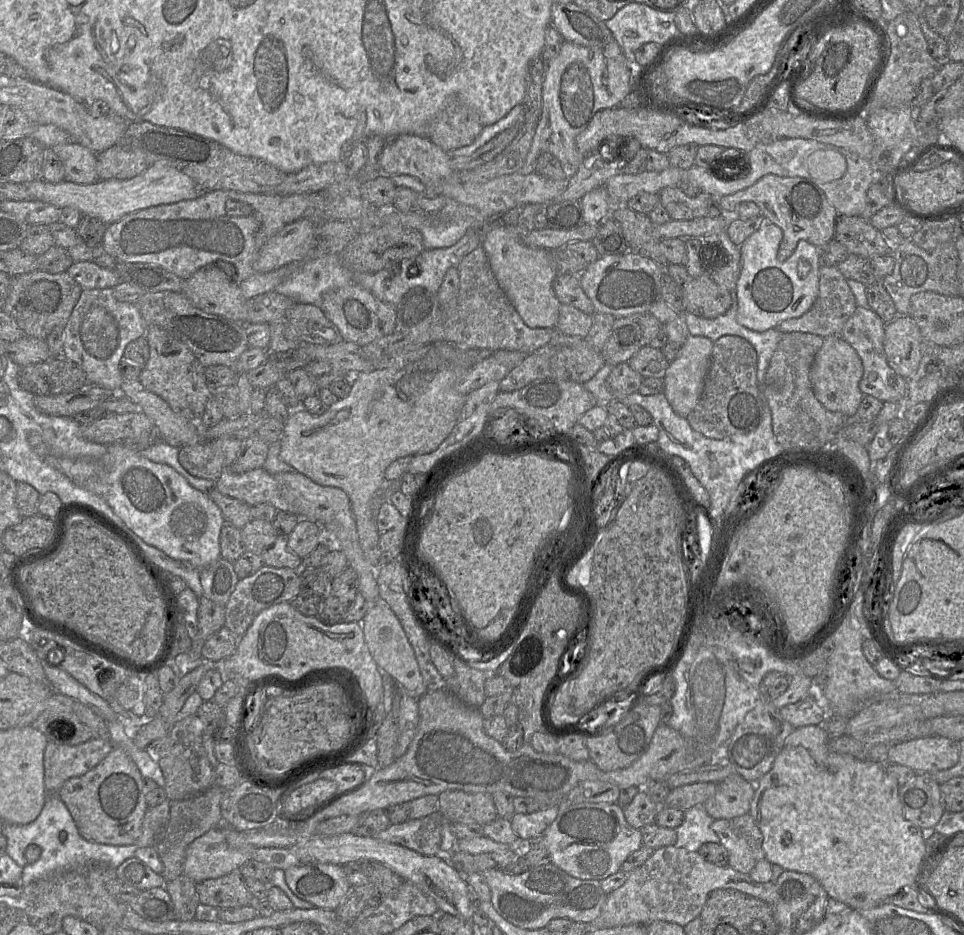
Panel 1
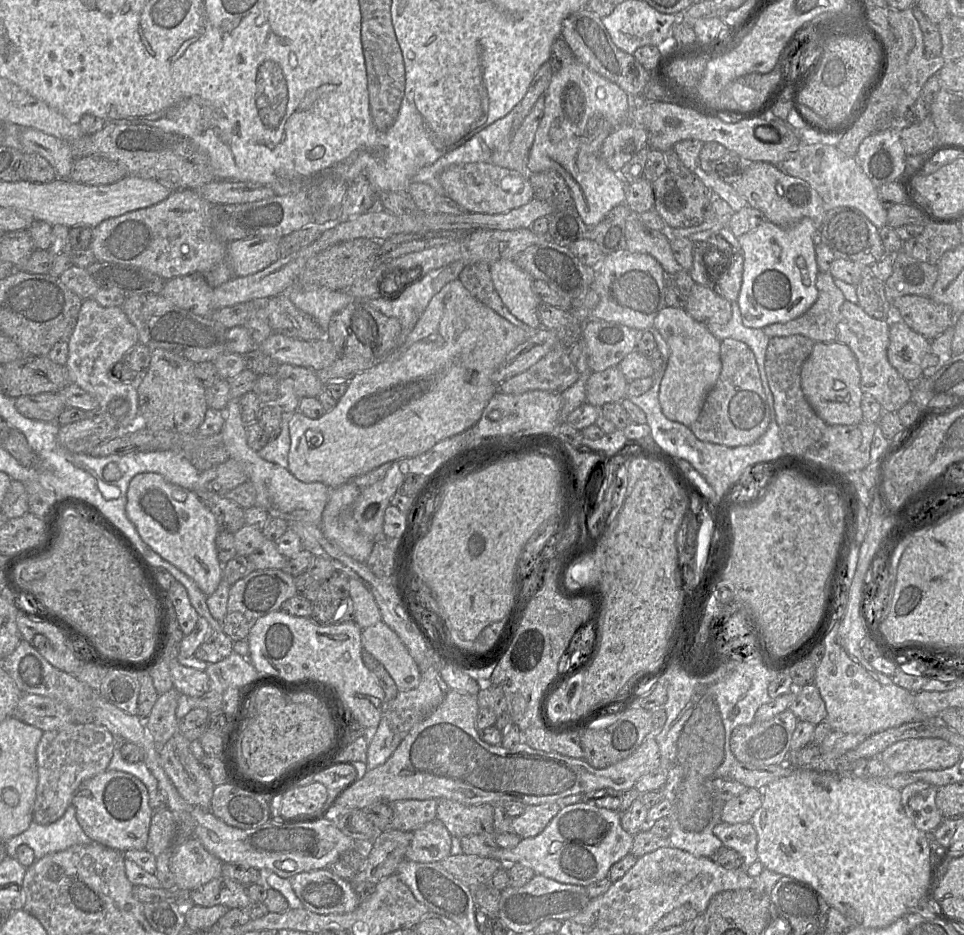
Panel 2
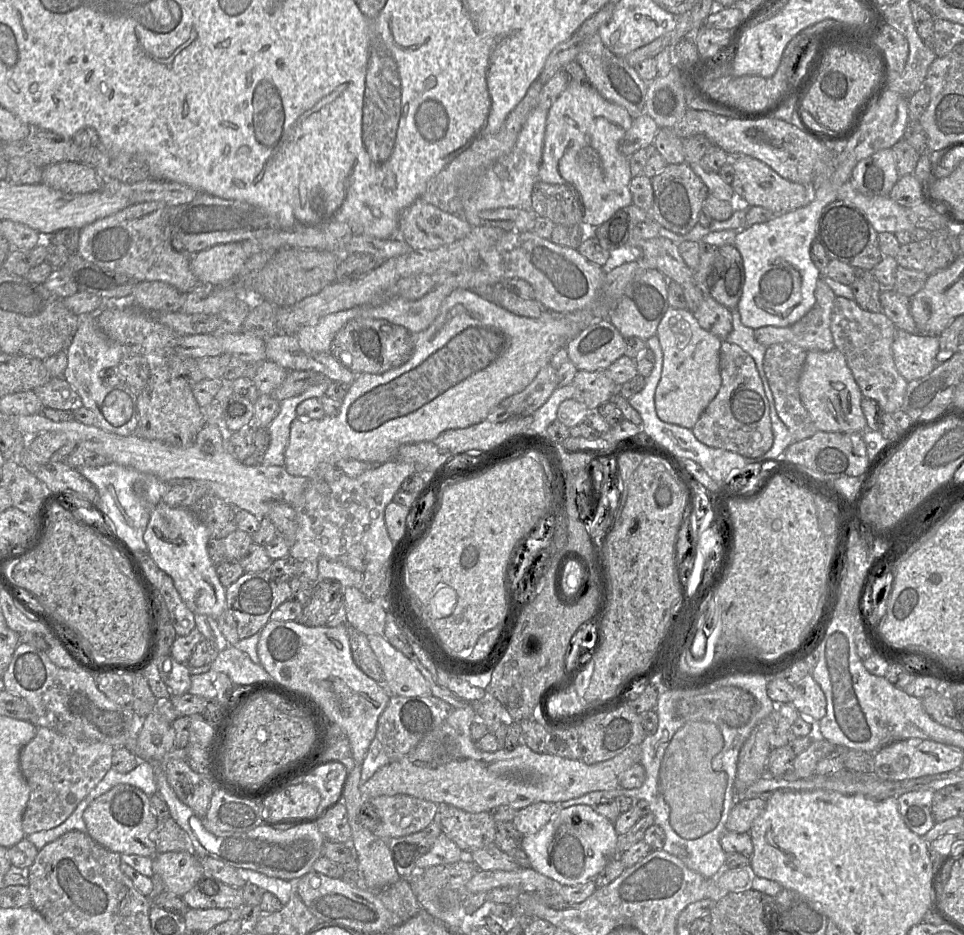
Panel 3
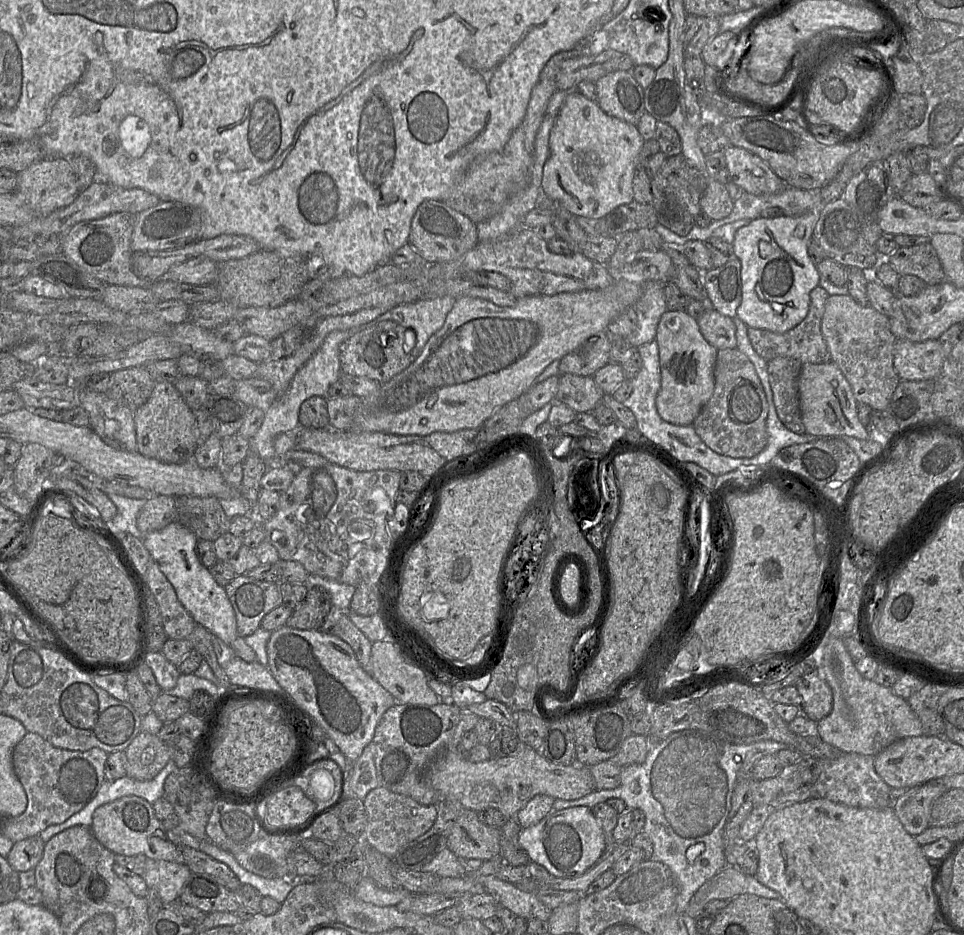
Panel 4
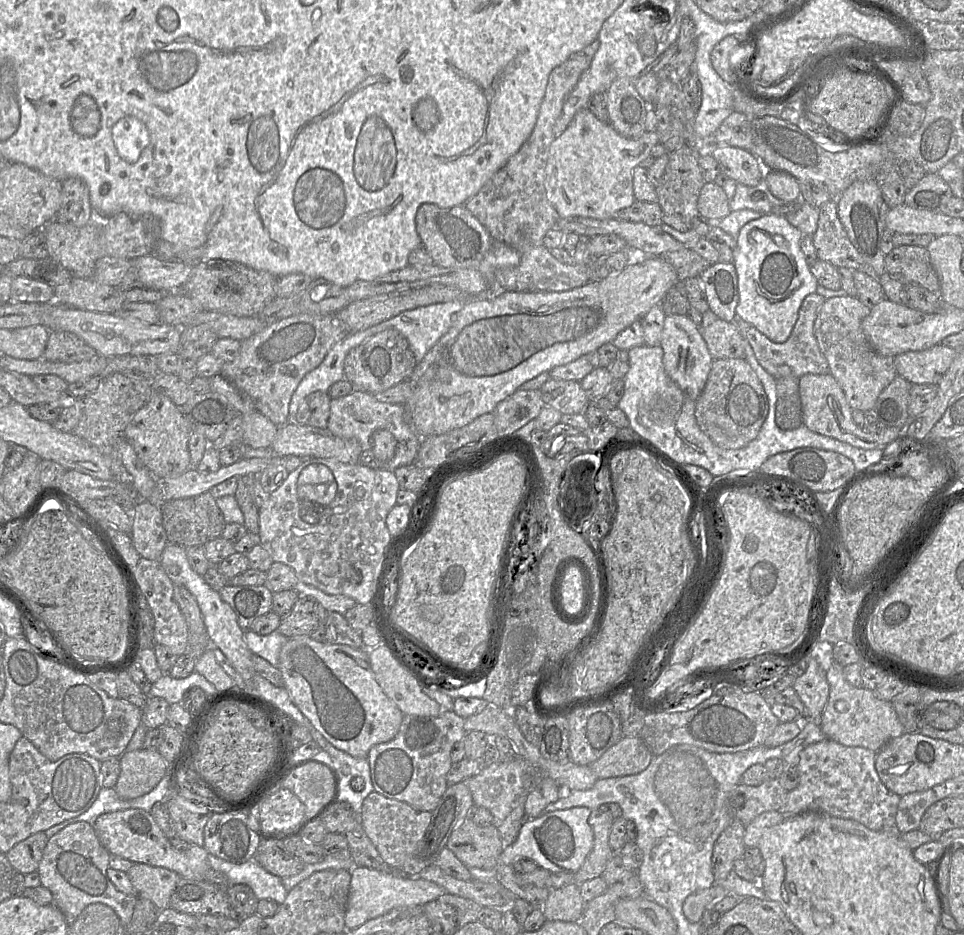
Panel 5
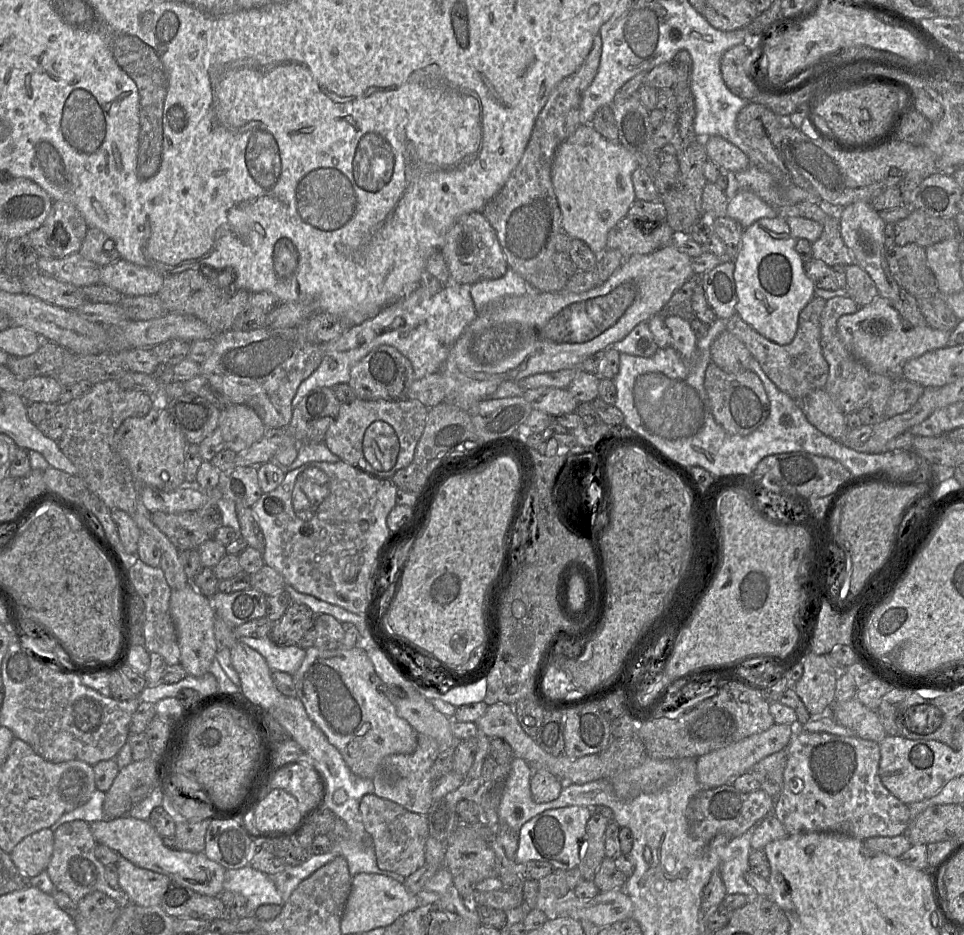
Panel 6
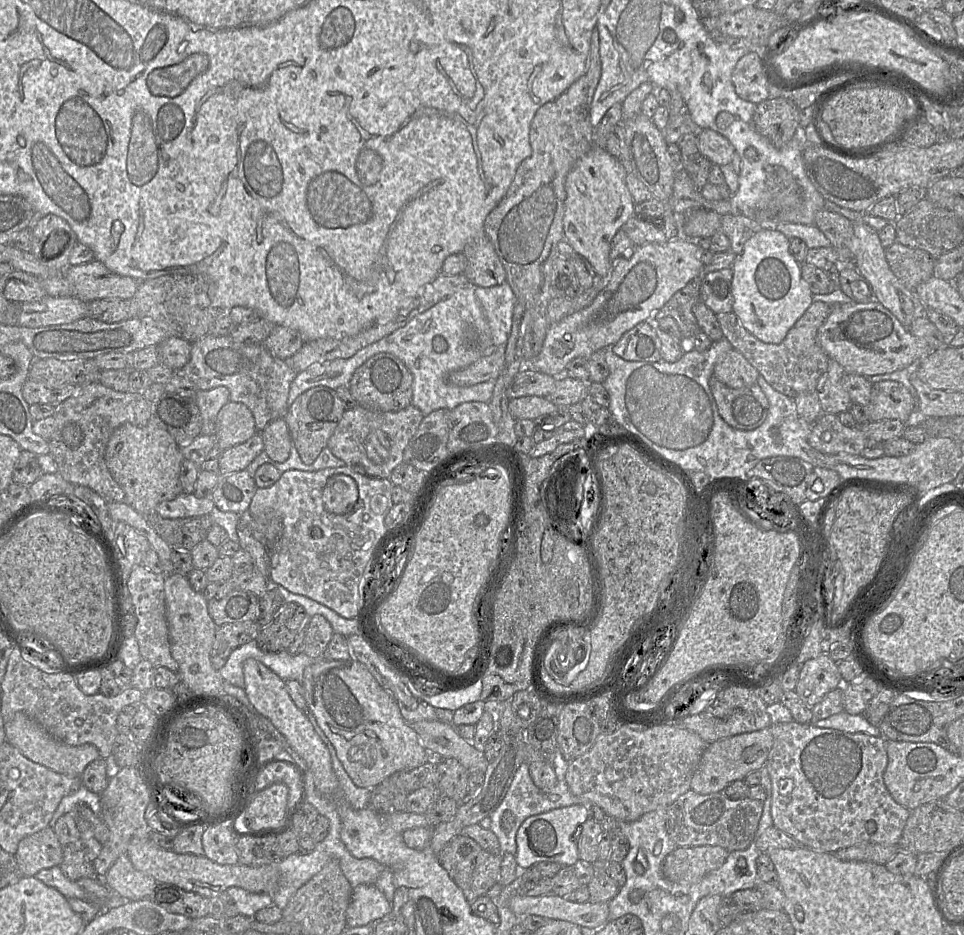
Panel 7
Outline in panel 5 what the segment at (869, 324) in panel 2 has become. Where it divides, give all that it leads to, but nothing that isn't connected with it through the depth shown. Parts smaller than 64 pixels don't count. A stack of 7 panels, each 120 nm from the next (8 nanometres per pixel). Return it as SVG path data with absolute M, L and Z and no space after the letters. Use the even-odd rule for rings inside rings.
M856 296L830 297L824 300L814 323L814 335L828 362L829 373L842 388L853 410L873 409L880 393L897 376L894 357L877 353L862 331L862 320L869 314L870 309Z

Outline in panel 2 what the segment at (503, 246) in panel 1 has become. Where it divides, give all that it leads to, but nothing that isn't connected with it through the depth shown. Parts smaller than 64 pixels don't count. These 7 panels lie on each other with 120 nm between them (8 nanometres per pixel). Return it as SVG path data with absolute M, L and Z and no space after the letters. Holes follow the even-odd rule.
M502 259L492 263L490 273L494 287L508 310L526 325L534 329L540 328L538 307L541 300L533 290L534 279L510 259Z

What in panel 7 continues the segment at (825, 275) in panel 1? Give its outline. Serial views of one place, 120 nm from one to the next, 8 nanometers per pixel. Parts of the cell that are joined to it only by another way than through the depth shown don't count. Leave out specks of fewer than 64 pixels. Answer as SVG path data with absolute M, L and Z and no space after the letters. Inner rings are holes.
M812 302L779 344L764 343L754 337L741 325L733 312L716 316L724 337L733 349L741 353L774 390L795 398L799 394L816 393L818 382L827 369L829 357L818 342L818 330L830 310L831 305L825 302Z

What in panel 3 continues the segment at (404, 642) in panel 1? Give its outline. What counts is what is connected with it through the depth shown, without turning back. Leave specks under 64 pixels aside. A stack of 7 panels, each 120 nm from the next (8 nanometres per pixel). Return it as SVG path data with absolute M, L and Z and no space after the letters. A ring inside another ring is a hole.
M384 635L368 636L369 644L384 672L391 695L430 696L430 686L416 665L393 647Z

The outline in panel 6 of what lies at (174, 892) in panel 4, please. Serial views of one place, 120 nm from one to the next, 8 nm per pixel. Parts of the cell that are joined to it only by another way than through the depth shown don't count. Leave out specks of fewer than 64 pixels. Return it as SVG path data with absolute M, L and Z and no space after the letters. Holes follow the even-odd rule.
M119 855L116 863L119 887L124 891L130 904L136 906L160 906L170 879L148 869L135 866Z

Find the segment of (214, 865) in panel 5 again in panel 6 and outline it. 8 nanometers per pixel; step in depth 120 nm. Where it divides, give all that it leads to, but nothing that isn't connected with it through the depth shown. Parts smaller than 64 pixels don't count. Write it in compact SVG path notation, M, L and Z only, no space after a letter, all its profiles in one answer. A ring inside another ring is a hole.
M250 865L240 869L227 869L223 888L239 893L247 899L249 916L255 915L256 909L264 904L283 905L273 878Z

